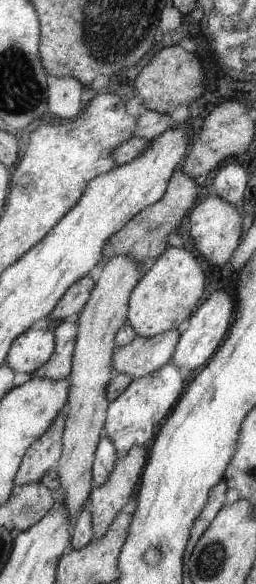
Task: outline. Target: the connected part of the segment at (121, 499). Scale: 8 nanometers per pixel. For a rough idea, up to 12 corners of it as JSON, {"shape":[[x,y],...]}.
{"shape":[[147,452],[118,459],[91,492],[93,541],[104,538],[142,478]]}

